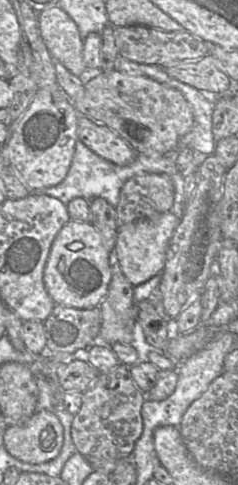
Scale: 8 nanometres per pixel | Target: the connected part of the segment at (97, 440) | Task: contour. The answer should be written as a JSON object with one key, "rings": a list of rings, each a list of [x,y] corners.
{"rings":[[[119,363],[109,371],[101,371],[92,385],[83,393],[81,409],[74,415],[71,437],[77,452],[90,464],[132,460],[135,443],[143,431],[141,409],[146,396],[134,383],[129,367]]]}

